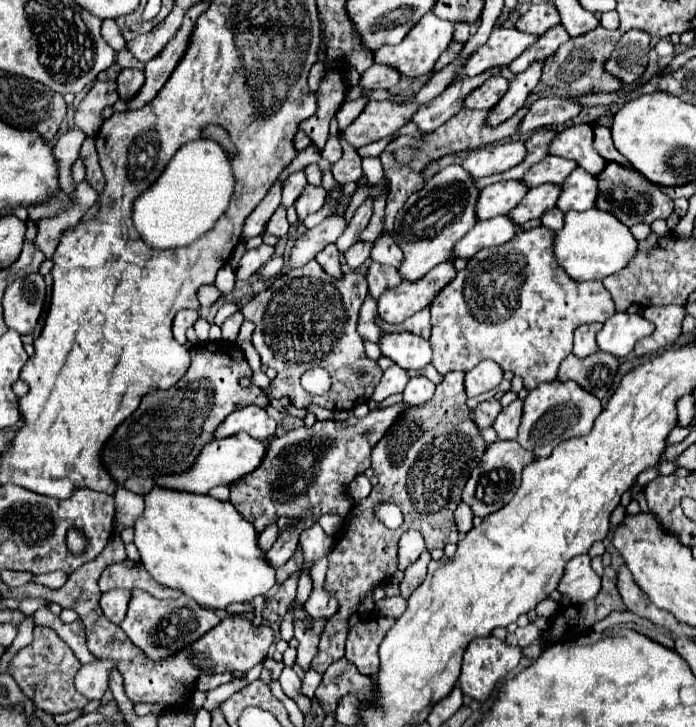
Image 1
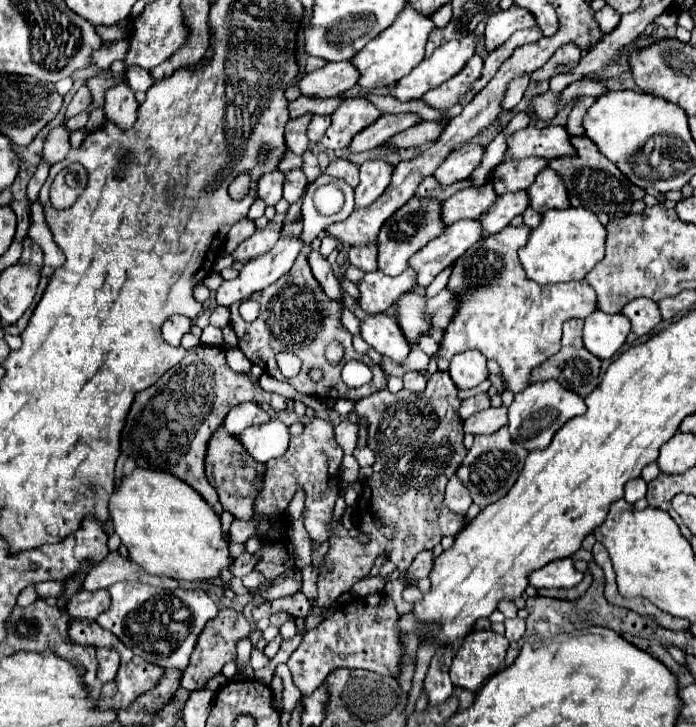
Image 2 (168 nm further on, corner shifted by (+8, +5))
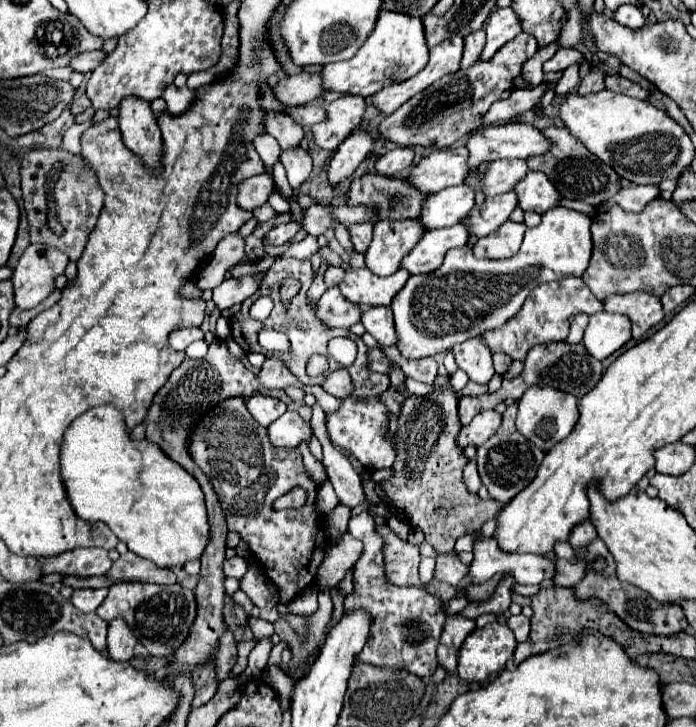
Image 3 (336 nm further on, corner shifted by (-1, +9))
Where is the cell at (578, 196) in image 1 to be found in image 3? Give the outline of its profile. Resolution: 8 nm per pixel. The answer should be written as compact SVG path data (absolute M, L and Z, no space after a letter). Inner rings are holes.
M527 172L525 178L513 186L513 192L517 194L517 206L523 212L531 210L543 214L561 200L561 194L553 188L553 184L549 184L549 180L545 180L545 174L541 172Z

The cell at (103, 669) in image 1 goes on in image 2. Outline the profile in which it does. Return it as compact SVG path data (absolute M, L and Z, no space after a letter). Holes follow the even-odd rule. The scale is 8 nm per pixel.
M98 648L96 650L96 658L98 658L98 682L106 684L110 680L114 680L118 666L120 666L120 656L114 650L108 648Z

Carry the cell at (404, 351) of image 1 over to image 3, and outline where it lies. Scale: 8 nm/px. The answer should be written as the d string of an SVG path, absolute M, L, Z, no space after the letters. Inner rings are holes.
M375 306L361 314L361 322L365 330L381 344L381 346L393 346L395 344L395 324L391 308L387 306Z

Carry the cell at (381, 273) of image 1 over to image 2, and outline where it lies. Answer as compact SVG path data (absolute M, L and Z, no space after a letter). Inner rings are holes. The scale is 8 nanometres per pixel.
M364 246L364 248L350 248L348 262L362 272L376 272L378 270L378 250L376 246Z

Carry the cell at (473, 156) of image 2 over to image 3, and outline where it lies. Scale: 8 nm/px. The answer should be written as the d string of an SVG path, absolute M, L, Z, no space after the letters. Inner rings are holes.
M463 146L433 150L429 156L423 156L419 164L407 176L407 182L417 188L421 194L435 194L447 186L463 184L469 168L465 168L467 154Z

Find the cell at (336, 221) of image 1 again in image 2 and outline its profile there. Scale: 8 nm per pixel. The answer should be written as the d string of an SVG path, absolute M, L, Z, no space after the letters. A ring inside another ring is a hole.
M282 234L270 252L246 262L238 278L226 280L216 290L216 302L220 306L230 306L234 302L248 300L254 292L260 292L262 288L270 286L294 266L294 260L300 254L302 246L304 240L300 236Z

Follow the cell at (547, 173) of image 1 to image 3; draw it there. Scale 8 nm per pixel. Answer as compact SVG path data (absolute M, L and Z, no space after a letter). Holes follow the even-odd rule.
M495 160L487 166L481 178L477 178L477 170L471 170L463 184L467 184L473 192L497 196L513 190L513 184L517 184L517 180L521 180L525 174L525 160Z

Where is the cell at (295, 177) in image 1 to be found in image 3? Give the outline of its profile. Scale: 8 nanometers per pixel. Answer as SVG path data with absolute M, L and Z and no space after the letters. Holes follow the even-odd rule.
M257 174L239 182L237 206L243 210L255 210L257 206L265 204L269 194L273 192L273 176Z

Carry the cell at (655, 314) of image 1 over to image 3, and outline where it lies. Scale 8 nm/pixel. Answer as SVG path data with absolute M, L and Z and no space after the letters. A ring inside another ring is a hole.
M629 292L629 294L613 294L603 300L605 312L619 312L631 318L633 324L633 340L639 342L655 324L663 320L663 308L659 296L649 292Z

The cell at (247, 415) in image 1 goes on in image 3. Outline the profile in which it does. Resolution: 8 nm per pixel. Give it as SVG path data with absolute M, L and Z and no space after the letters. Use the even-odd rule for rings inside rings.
M253 394L247 400L247 408L251 412L251 416L261 424L261 426L269 426L273 420L277 420L285 410L287 404L279 398L273 396L263 396L263 394Z

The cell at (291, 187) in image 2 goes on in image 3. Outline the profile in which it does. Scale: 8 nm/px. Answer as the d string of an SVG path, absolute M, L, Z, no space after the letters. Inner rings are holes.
M301 146L281 150L281 164L287 170L287 180L293 190L297 190L309 178L311 168L313 168L309 152L305 152Z

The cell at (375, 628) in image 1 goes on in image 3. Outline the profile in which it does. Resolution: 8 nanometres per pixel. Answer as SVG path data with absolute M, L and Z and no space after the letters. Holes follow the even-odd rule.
M369 512L355 514L349 520L349 534L359 538L365 544L365 550L353 568L353 592L345 598L345 610L365 608L369 614L373 614L371 638L357 656L357 660L377 666L409 670L419 678L433 676L437 668L435 650L445 622L445 610L441 600L419 586L405 588L395 586L387 580L383 538L377 534L375 520Z

